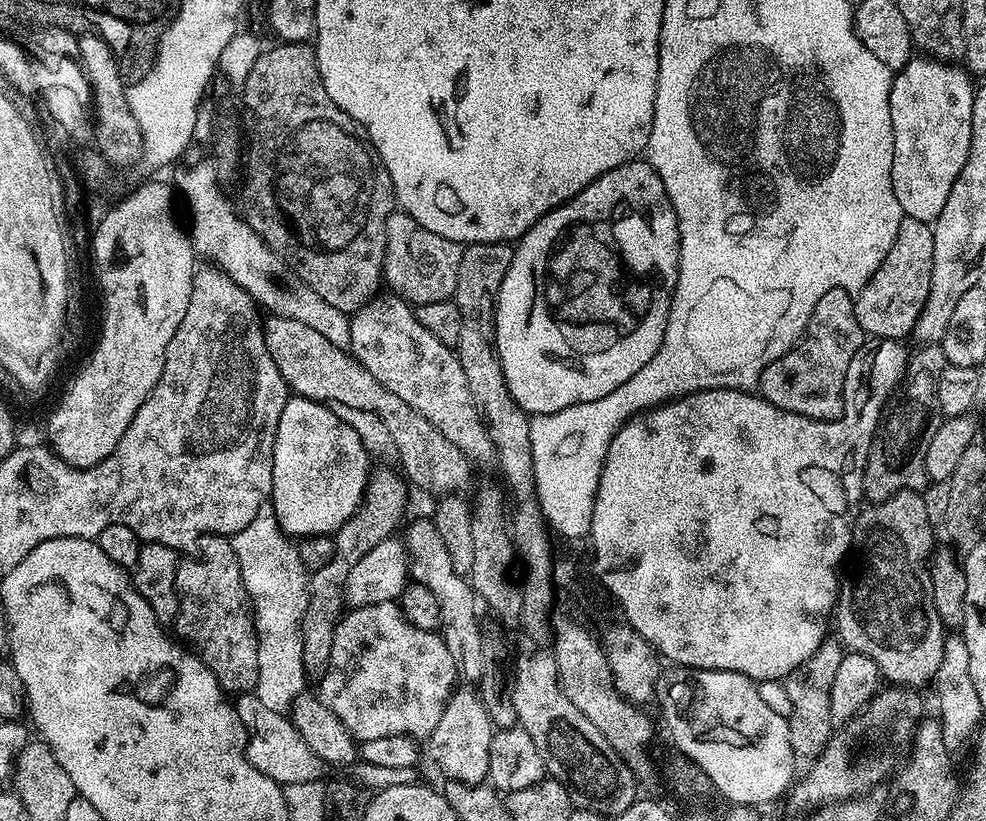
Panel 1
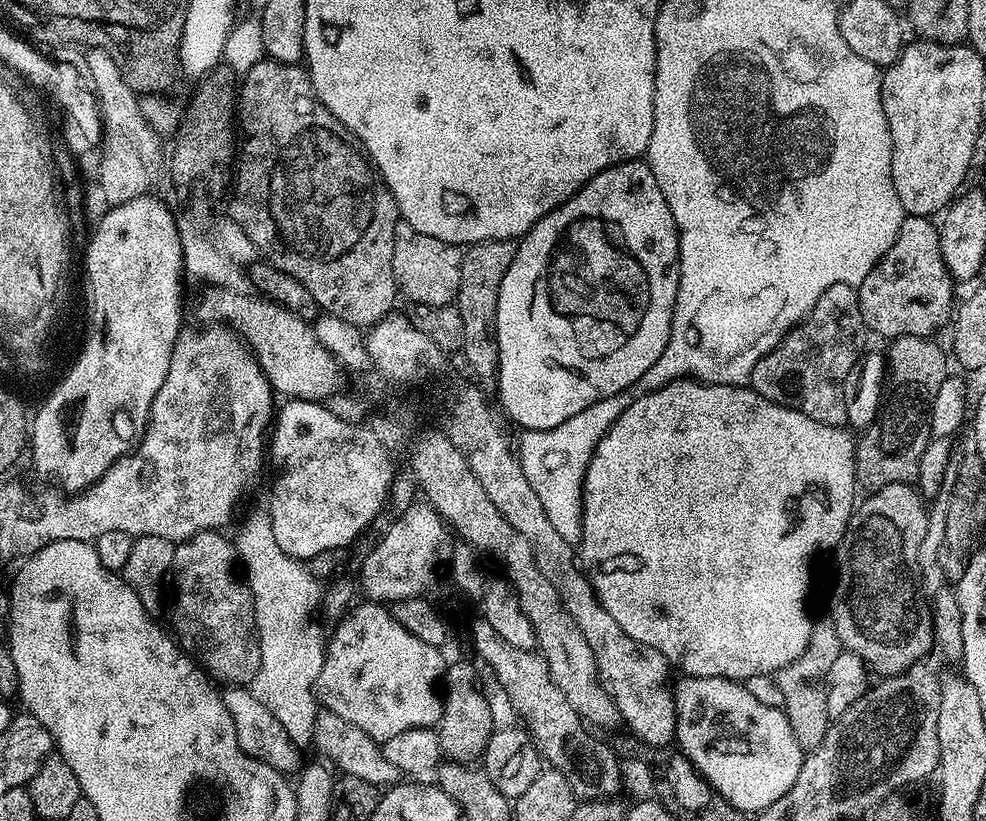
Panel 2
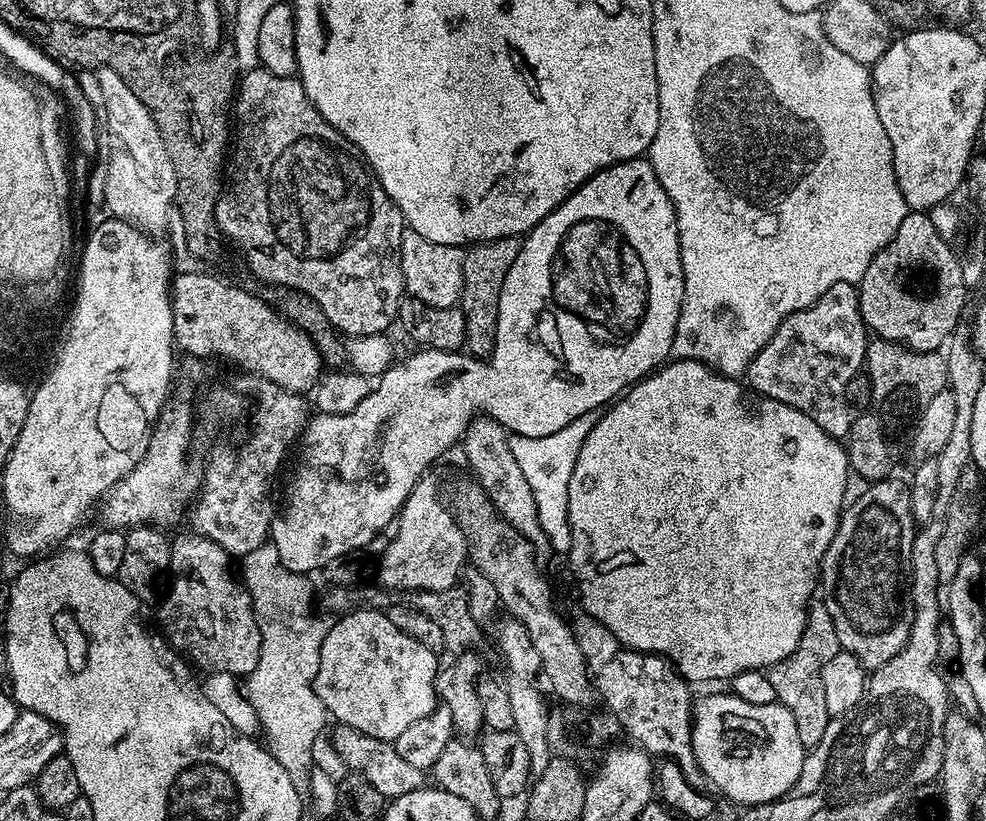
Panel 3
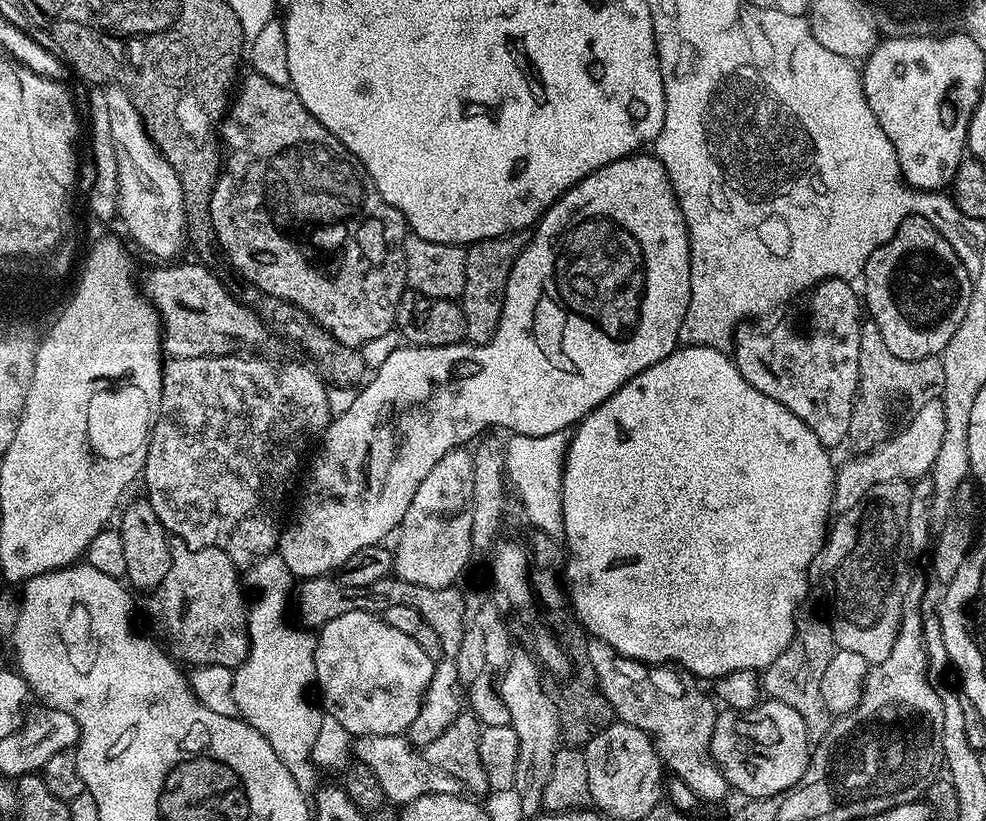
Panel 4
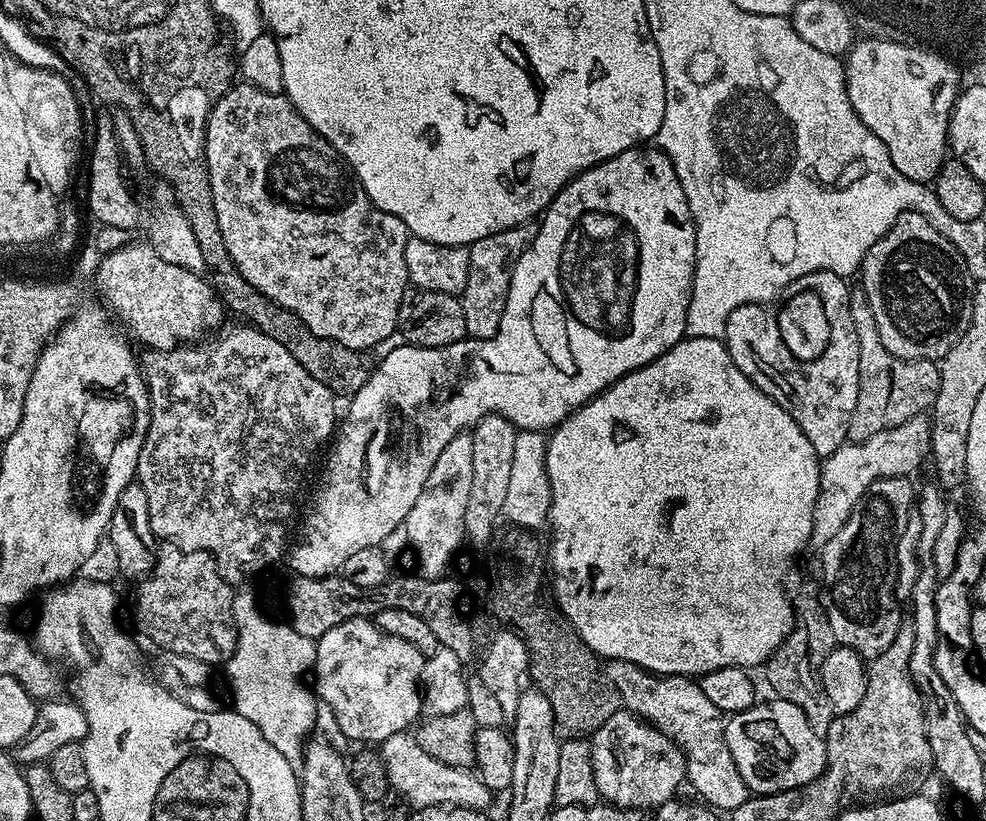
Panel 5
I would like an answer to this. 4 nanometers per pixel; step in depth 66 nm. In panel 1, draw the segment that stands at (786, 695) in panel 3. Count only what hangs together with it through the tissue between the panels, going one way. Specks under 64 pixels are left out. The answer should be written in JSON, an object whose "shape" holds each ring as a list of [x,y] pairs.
{"shape":[[[826,638],[802,666],[790,670],[790,674],[785,676],[782,683],[786,686],[786,695],[790,698],[790,714],[788,715],[788,729],[790,730],[790,746],[792,753],[801,761],[811,762],[816,760],[826,750],[826,746],[832,743],[832,734],[834,731],[834,721],[830,714],[830,690],[834,686],[834,673],[838,670],[839,663],[842,662],[845,649],[842,647],[839,639]]]}

